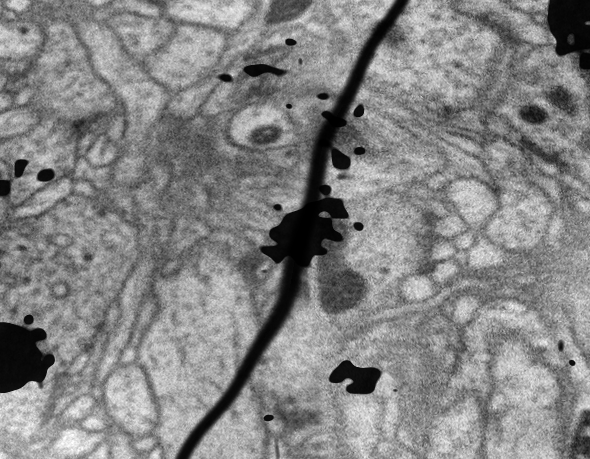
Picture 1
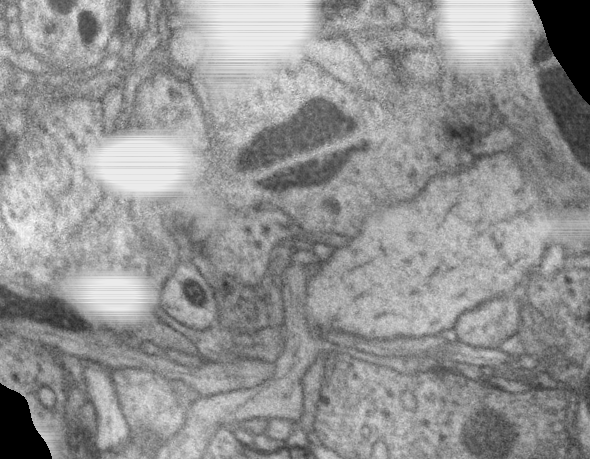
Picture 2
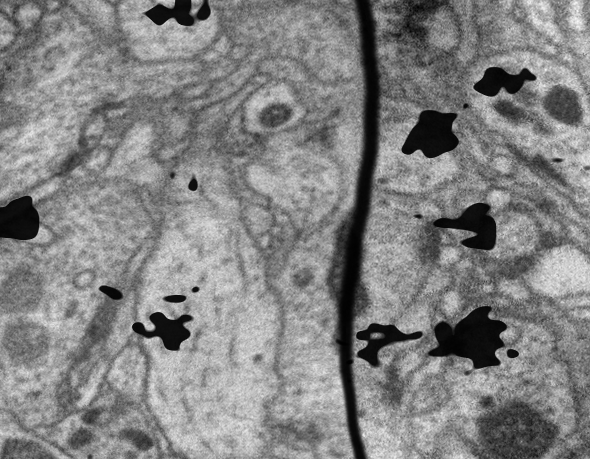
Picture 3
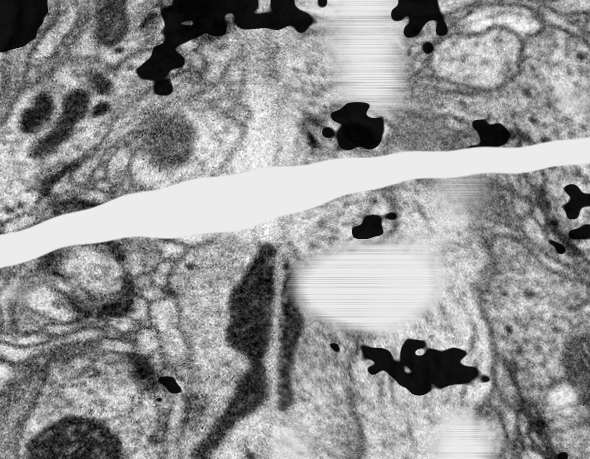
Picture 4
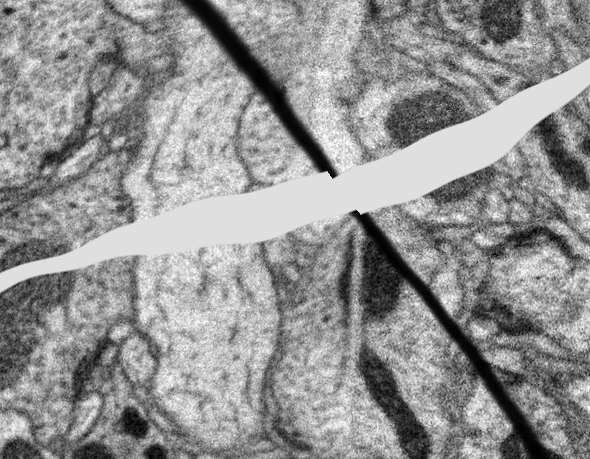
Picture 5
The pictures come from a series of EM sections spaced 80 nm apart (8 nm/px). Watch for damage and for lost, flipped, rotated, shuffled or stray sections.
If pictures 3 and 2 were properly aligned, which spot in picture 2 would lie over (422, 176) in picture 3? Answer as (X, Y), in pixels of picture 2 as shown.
(177, 96)

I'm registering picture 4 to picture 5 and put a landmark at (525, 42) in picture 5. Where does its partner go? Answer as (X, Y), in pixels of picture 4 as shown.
(86, 49)

